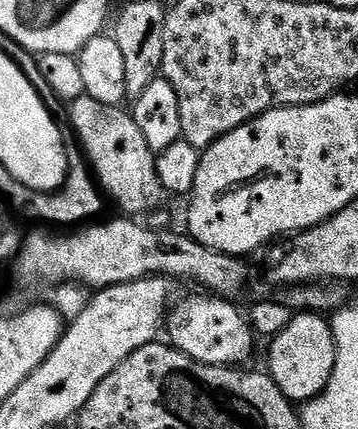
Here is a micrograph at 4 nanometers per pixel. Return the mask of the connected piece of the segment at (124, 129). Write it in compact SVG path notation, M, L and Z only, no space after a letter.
M86 95L70 102L69 109L71 125L83 144L82 152L93 170L100 190L110 200L111 197L115 200L117 208L127 212L124 214L150 214L158 210L159 200L164 200L165 194L161 187L161 179L157 179L157 154L151 150L149 143L145 143L145 135L141 135L141 127L137 127L134 116L128 110L126 113L126 108L97 103L97 99Z

